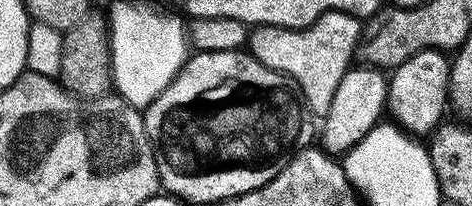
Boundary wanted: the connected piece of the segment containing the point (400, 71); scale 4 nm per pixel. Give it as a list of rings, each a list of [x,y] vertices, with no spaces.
[[[422,51],[421,53],[417,53],[408,63],[402,63],[397,70],[390,76],[389,79],[389,111],[390,114],[395,114],[394,122],[398,124],[400,128],[404,132],[410,133],[412,136],[415,137],[423,137],[419,135],[427,135],[430,136],[432,133],[440,130],[441,124],[444,122],[443,114],[446,113],[446,111],[449,111],[449,92],[451,89],[451,65],[452,60],[448,58],[444,52],[441,51]]]

